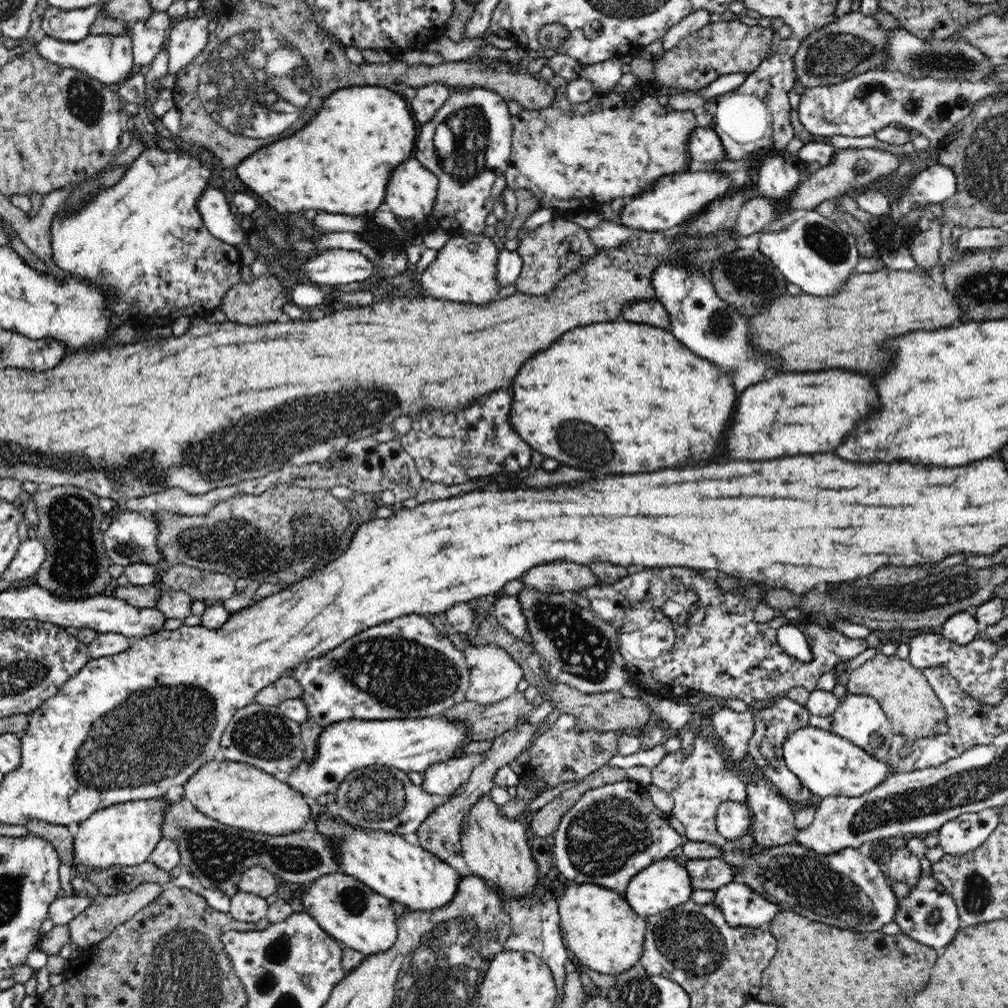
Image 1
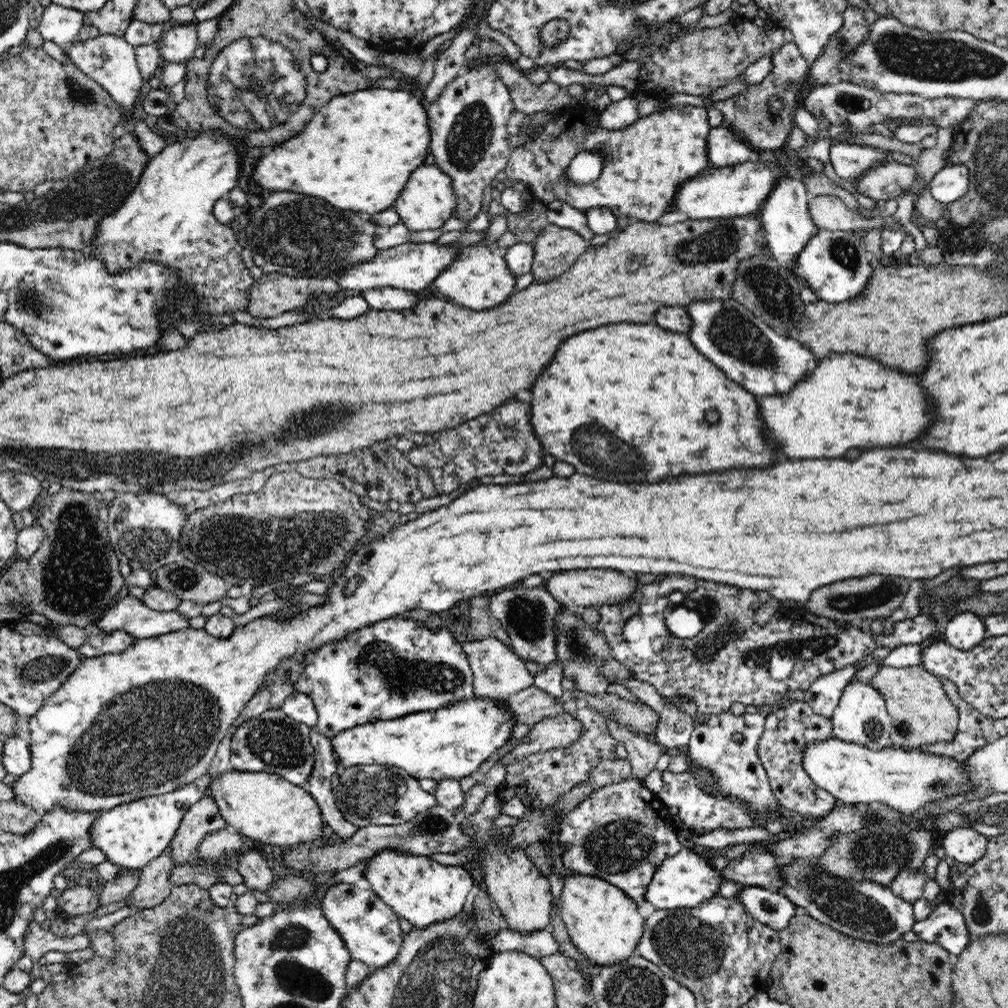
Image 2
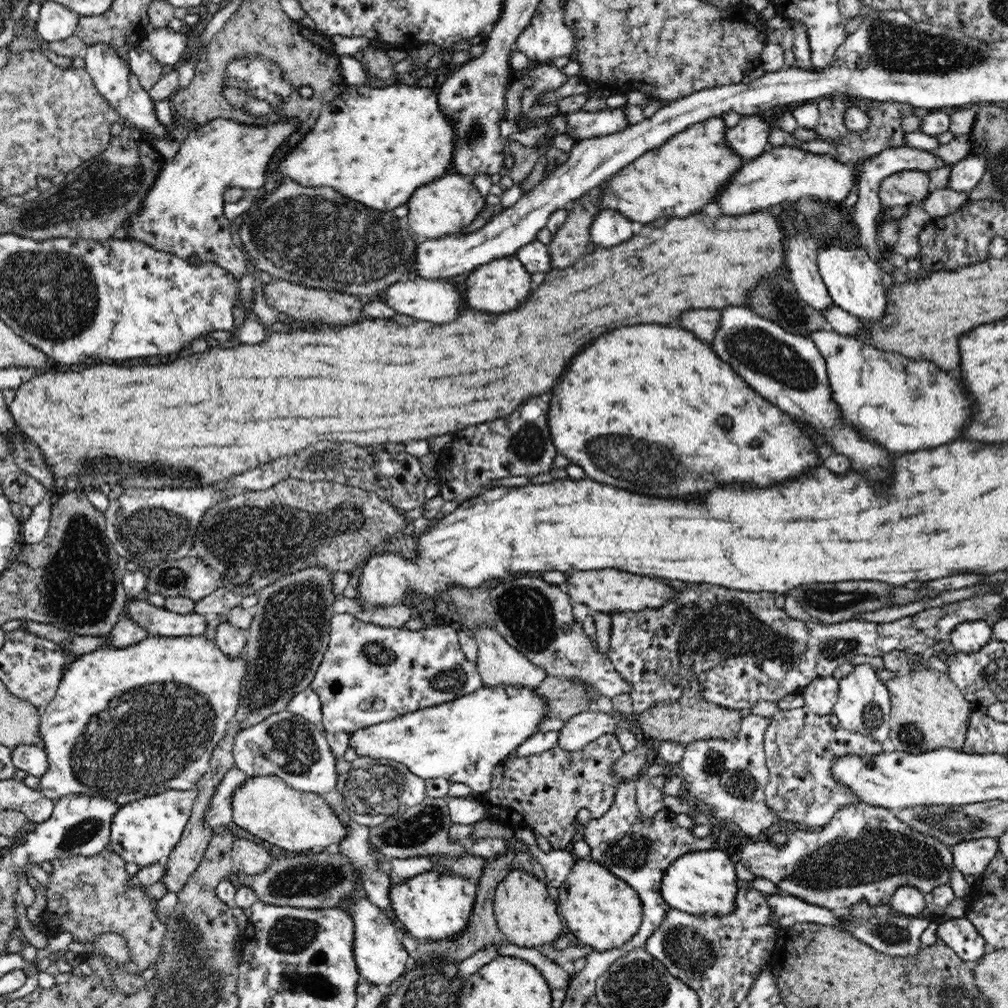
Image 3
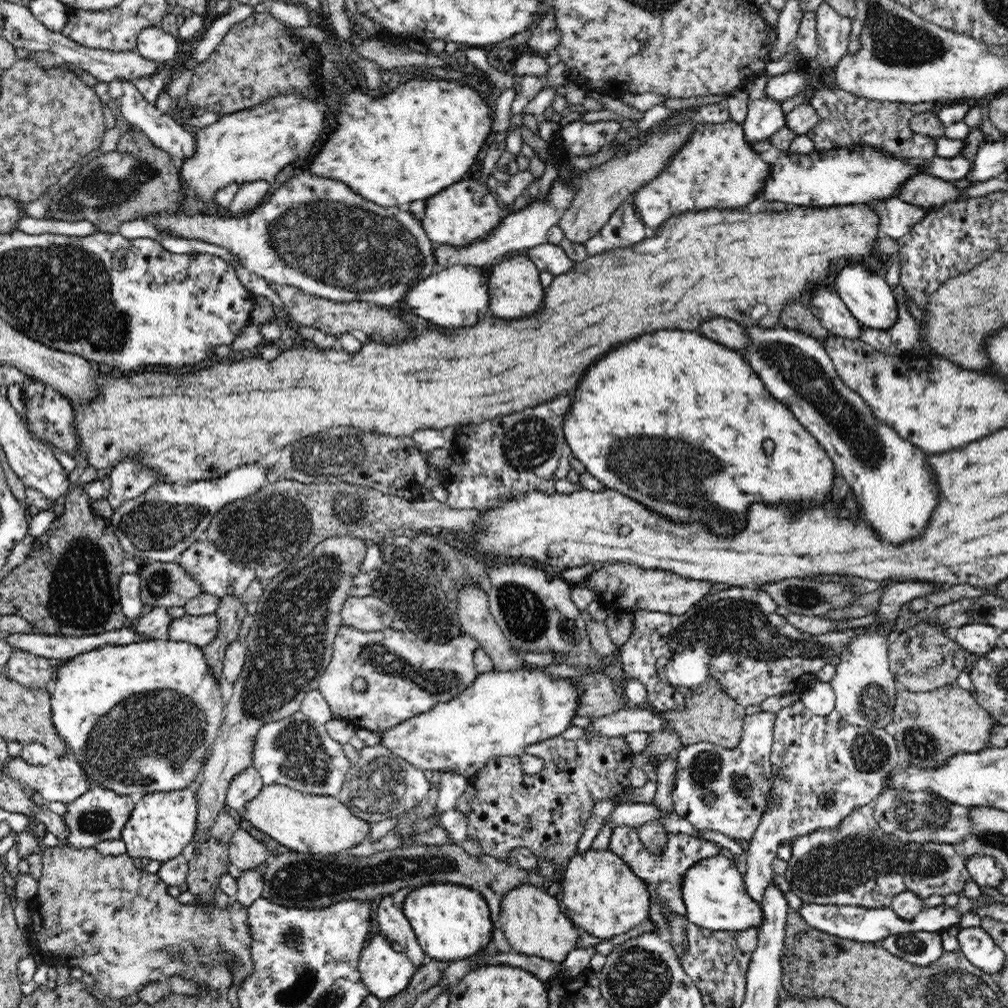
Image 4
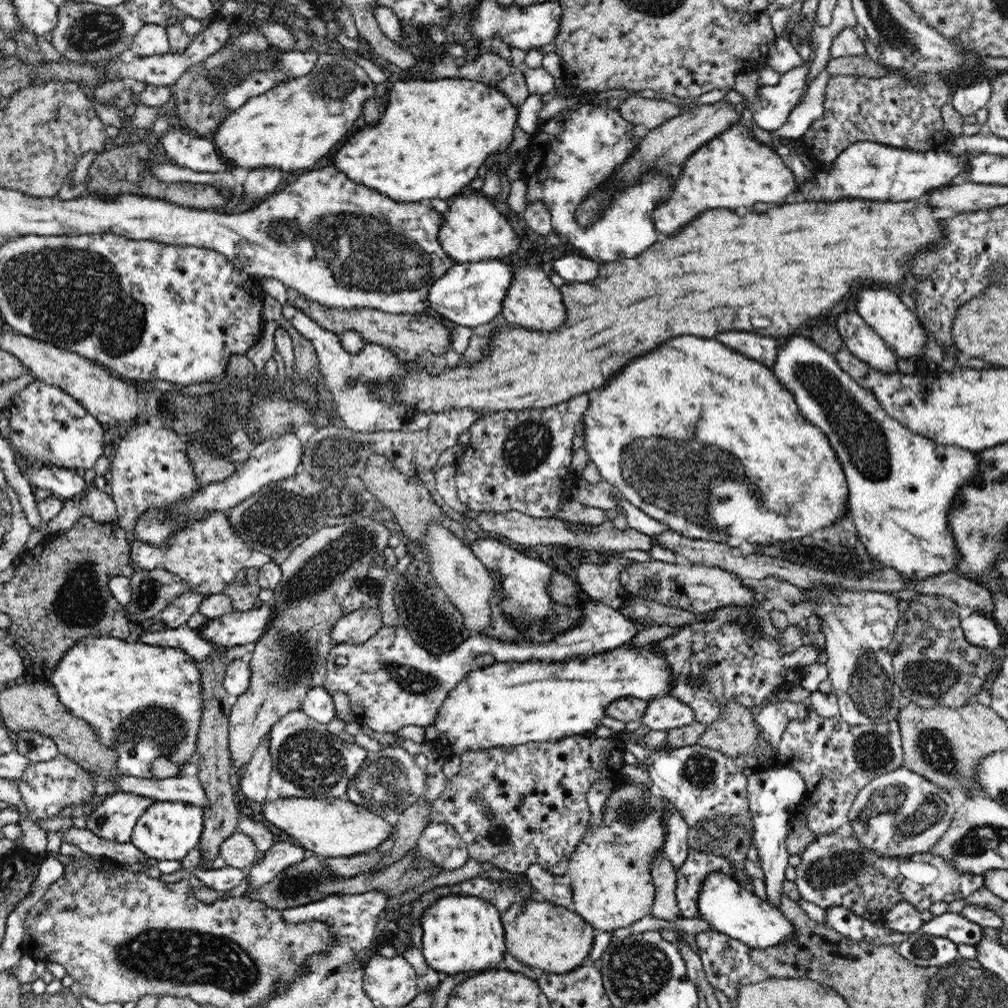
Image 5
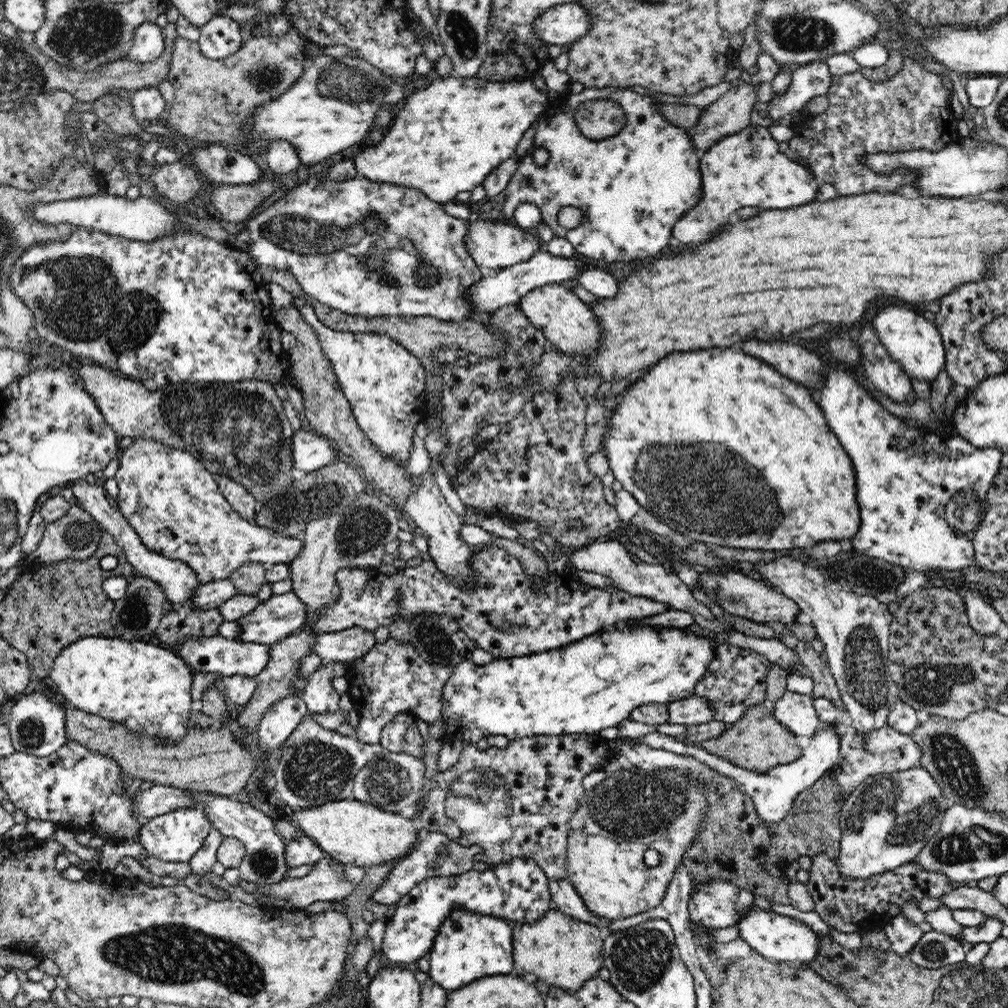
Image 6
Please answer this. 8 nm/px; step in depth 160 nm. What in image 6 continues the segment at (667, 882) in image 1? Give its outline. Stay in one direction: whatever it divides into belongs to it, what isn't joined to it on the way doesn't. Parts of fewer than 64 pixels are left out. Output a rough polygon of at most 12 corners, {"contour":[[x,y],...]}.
{"contour":[[750,904],[738,936],[773,963],[808,962],[811,927]]}

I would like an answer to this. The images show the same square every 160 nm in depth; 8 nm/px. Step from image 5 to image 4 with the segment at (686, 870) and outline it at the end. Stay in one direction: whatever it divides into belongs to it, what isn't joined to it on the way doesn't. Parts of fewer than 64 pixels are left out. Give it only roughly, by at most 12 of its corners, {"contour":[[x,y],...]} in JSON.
{"contour":[[614,827],[607,849],[648,889],[650,932],[672,943],[686,914],[680,882],[692,864],[724,848],[668,832],[650,853],[636,828]]}

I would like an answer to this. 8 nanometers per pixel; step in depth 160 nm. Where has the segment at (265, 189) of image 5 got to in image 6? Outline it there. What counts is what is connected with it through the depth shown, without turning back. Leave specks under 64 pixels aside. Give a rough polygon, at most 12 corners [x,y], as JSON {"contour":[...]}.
{"contour":[[272,141],[261,158],[262,178],[300,167],[294,145]]}

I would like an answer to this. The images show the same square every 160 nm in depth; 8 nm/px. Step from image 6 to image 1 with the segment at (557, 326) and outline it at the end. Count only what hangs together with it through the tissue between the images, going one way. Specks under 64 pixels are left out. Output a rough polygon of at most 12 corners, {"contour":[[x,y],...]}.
{"contour":[[491,235],[449,238],[418,281],[433,299],[498,299]]}

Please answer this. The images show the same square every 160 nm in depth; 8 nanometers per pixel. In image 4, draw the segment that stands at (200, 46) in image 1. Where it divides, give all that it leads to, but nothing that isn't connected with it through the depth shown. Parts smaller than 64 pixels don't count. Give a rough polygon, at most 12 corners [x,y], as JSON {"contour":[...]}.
{"contour":[[158,26],[137,36],[136,51],[163,66],[174,65],[181,41]]}

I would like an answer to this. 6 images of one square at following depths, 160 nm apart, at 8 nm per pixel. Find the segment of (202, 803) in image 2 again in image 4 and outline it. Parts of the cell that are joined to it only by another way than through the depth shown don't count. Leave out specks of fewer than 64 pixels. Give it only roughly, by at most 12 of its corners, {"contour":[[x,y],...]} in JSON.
{"contour":[[246,768],[232,780],[224,804],[240,812],[264,785]]}

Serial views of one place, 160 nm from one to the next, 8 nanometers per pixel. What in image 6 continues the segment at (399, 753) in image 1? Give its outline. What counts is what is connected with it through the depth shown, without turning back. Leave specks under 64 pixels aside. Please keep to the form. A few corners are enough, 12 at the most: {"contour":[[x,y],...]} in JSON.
{"contour":[[646,625],[453,668],[443,743],[600,733],[692,697],[712,640]]}

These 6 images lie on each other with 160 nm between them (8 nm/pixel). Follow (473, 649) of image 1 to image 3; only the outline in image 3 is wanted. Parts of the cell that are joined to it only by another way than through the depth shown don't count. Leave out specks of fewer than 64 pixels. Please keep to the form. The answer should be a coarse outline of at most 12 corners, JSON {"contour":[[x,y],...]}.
{"contour":[[491,626],[478,644],[481,686],[535,688],[546,671]]}

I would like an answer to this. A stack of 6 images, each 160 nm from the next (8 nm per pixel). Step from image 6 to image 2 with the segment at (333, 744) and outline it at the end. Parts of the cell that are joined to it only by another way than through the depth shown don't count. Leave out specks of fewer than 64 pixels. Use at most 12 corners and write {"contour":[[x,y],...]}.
{"contour":[[281,709],[237,726],[229,769],[304,786],[311,727]]}

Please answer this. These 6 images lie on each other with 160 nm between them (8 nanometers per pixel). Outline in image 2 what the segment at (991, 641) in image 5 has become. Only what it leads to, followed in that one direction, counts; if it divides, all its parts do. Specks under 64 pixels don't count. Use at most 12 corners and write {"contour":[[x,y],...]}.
{"contour":[[971,611],[954,614],[944,641],[970,650],[984,640],[984,621]]}

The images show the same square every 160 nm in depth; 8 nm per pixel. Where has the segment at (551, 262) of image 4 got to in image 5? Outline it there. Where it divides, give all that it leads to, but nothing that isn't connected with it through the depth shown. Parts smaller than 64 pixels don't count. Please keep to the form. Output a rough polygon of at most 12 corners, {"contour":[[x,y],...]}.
{"contour":[[582,255],[552,260],[566,281],[590,282],[599,264]]}

